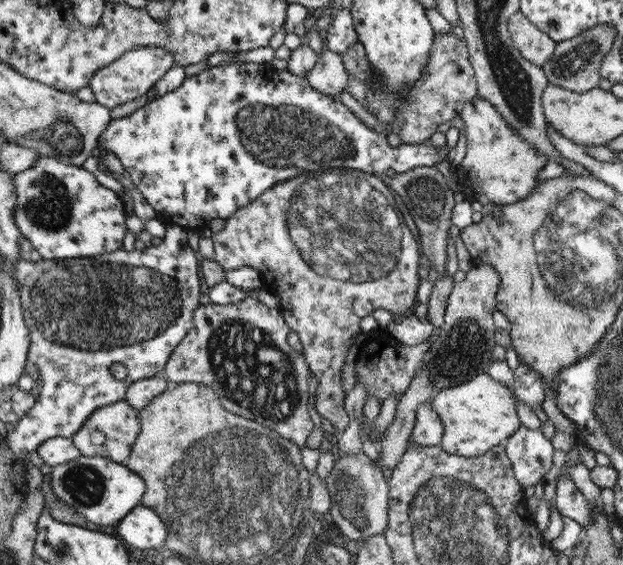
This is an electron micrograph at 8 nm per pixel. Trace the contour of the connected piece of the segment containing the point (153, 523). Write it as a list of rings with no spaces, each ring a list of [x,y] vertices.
[[[138,505],[117,525],[119,537],[136,549],[162,549],[169,535],[162,517],[144,505]]]

